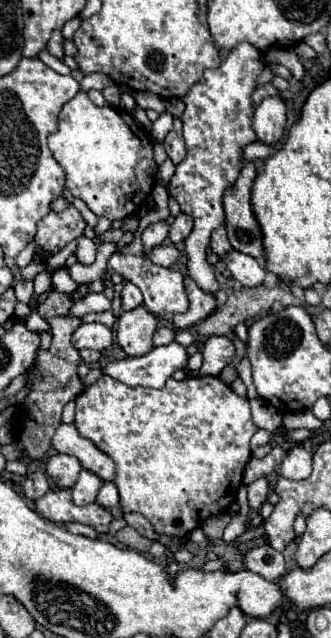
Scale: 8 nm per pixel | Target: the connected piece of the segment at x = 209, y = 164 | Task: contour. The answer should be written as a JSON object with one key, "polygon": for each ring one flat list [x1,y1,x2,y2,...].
{"polygon":[[238,44,218,68,204,72,204,82,194,84,184,96,186,110,182,114,182,124,188,154,176,166,168,192,180,204,182,212,194,218,194,230,186,238,188,274,206,292,218,292,212,266,206,262,206,248,212,230,224,224,222,194,240,174,244,146,256,142,256,134,252,130,254,108,250,104,250,96,262,70,264,62,260,50,250,44]]}

